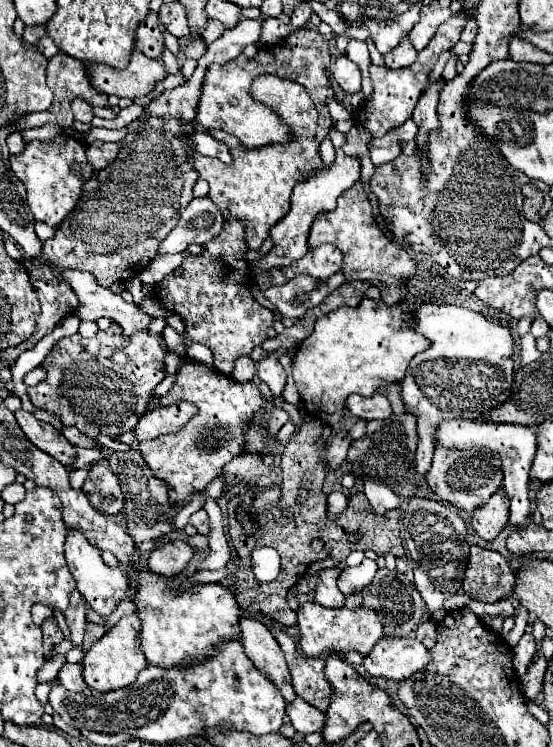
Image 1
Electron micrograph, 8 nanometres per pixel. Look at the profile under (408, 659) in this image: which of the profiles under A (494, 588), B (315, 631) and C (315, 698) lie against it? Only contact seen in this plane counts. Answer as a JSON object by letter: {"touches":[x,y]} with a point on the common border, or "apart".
{"A":"apart","B":{"touches":[374,645]},"C":"apart"}

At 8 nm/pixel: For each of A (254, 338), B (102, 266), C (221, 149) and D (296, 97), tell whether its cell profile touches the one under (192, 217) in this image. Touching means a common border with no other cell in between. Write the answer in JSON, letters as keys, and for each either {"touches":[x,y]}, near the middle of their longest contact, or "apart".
{"A":{"touches":[215,236]},"B":{"touches":[171,228]},"C":"apart","D":{"touches":[216,207]}}

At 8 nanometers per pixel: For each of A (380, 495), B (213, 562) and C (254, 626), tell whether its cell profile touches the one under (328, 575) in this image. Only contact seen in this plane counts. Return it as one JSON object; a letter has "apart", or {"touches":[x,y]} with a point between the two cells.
{"A":"apart","B":"apart","C":"apart"}

